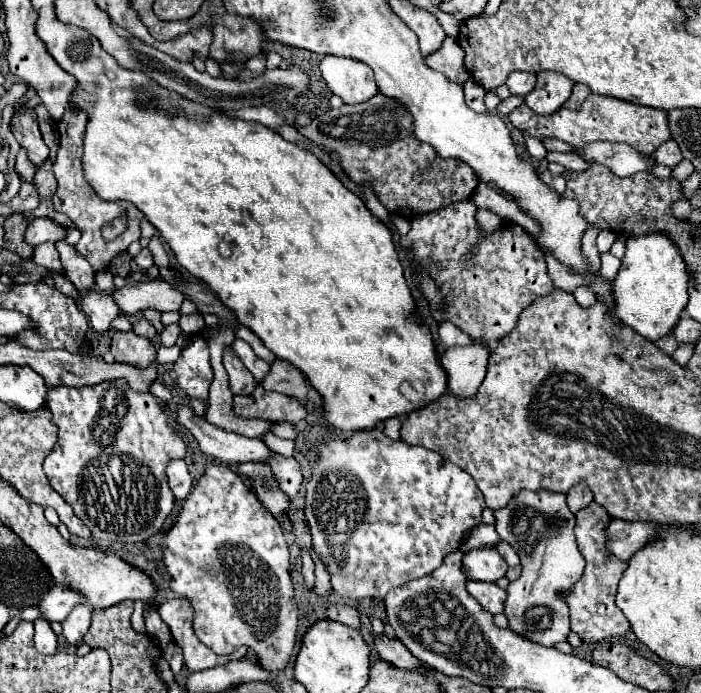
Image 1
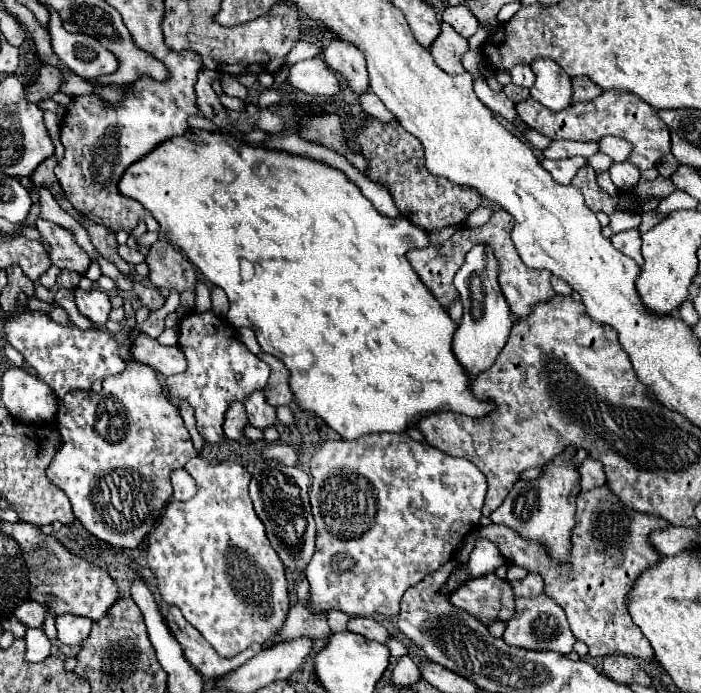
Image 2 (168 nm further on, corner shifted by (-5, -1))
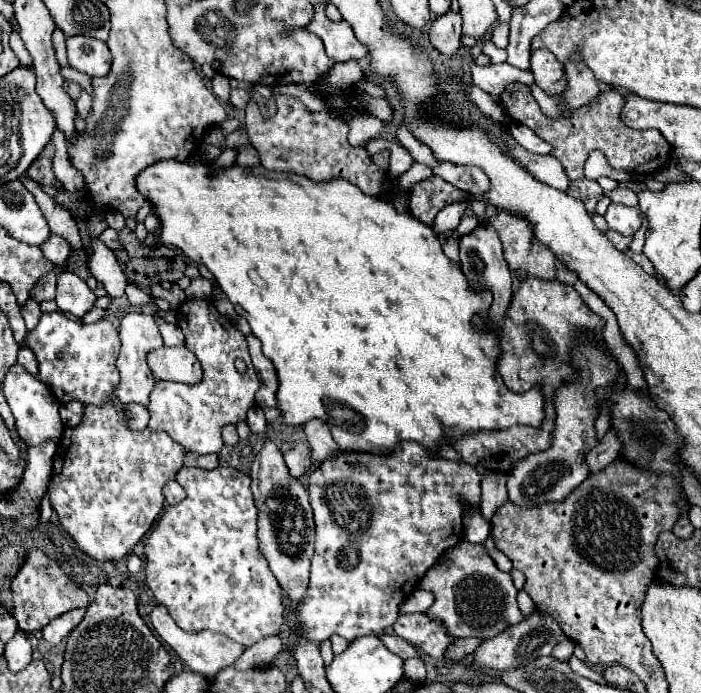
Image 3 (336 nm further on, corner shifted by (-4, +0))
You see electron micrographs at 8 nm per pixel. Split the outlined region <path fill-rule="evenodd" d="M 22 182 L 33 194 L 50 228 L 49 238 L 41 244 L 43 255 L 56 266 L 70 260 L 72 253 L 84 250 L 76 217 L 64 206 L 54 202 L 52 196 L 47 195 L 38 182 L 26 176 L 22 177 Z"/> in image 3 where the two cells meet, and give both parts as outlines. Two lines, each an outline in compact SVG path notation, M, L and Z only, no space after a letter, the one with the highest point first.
M26 176L22 177L22 182L37 201L43 218L50 228L50 235L61 236L66 240L71 246L72 253L84 250L79 226L76 224L76 217L71 215L64 206L54 202L52 196L47 195L38 182Z
M49 235L49 238L41 244L41 250L43 255L49 259L54 266L70 260L70 255L72 254L69 243L57 235Z

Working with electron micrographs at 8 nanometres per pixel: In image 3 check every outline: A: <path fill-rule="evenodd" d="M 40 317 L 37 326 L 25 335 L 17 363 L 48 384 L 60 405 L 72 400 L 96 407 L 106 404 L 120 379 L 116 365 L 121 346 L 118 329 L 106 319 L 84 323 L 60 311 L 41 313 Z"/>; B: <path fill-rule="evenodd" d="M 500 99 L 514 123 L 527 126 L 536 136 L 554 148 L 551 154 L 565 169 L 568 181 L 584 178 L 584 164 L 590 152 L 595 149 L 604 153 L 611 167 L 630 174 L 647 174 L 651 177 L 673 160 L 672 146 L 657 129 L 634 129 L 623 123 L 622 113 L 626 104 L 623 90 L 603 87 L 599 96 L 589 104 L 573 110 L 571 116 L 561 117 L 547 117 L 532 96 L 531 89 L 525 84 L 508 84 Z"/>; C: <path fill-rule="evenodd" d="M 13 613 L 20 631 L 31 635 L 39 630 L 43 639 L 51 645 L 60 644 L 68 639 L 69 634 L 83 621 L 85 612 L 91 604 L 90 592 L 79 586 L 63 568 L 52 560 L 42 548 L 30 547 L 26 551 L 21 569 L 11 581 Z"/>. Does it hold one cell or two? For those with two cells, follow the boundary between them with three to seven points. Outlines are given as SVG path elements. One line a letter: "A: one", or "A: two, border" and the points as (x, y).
A: two, border (23, 345), (36, 357), (36, 375)
B: one
C: two, border (85, 609), (83, 607), (76, 607), (65, 611), (39, 630)

